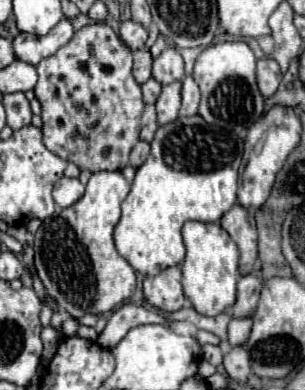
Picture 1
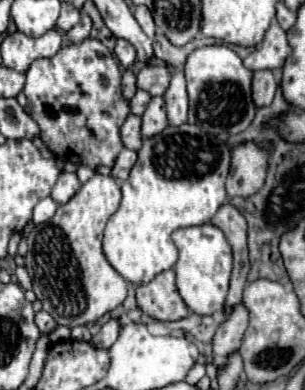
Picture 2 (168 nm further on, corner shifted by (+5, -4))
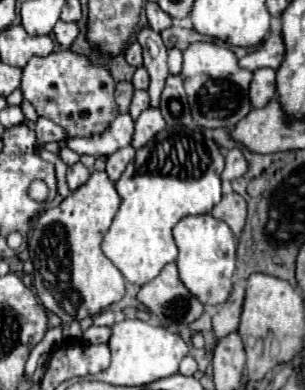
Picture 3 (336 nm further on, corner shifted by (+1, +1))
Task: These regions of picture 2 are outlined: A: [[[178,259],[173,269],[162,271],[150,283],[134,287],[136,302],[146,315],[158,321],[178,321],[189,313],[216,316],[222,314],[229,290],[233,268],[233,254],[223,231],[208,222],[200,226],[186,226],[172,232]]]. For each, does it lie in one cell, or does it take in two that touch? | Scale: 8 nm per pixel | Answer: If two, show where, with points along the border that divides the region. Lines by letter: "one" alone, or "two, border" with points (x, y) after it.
A: two, border (173, 269), (177, 292), (190, 312)

